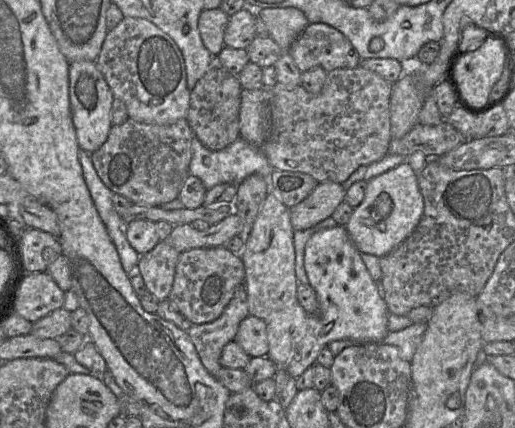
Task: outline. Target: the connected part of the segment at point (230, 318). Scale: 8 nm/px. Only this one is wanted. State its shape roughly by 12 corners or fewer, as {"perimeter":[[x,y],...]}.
{"perimeter":[[236,289],[219,318],[193,324],[189,338],[215,377],[224,346],[247,316],[247,294]]}

